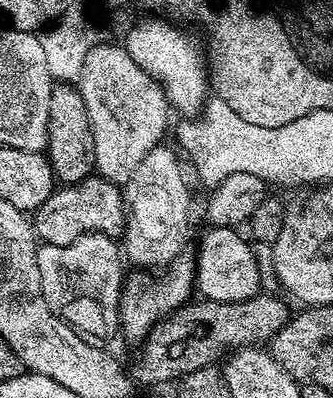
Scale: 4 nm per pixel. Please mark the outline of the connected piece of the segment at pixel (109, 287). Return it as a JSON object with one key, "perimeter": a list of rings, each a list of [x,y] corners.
{"perimeter":[[[88,233],[66,247],[41,244],[36,254],[38,275],[42,275],[42,295],[67,325],[85,338],[100,343],[120,333],[120,294],[126,284],[125,262],[121,246],[113,238]]]}

